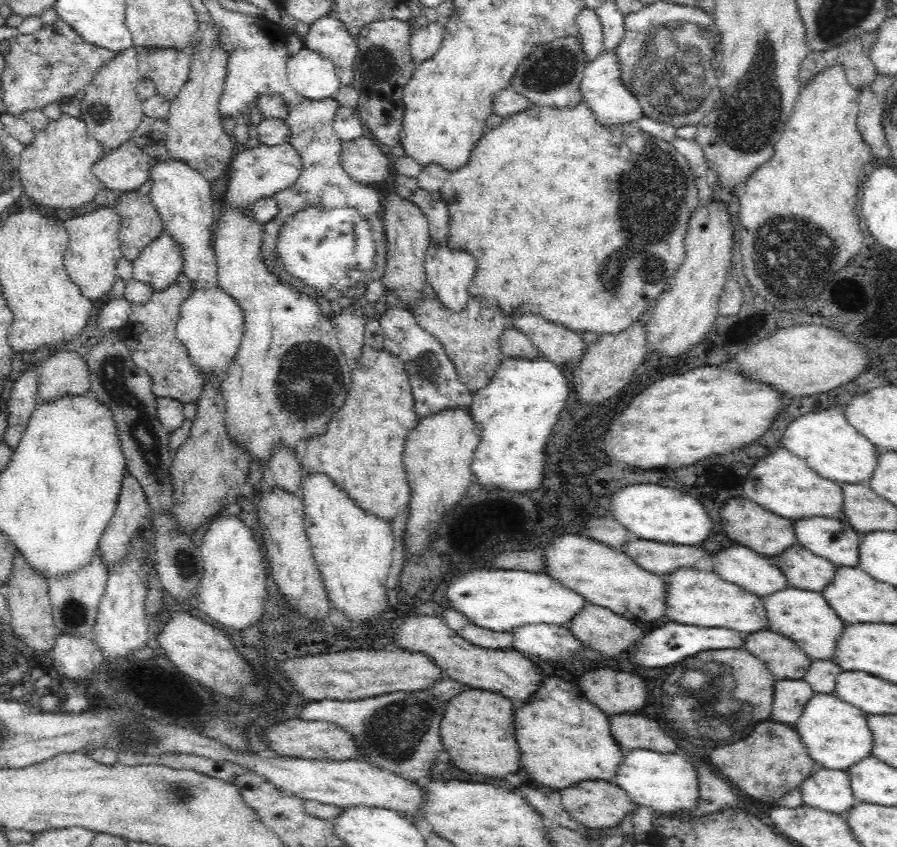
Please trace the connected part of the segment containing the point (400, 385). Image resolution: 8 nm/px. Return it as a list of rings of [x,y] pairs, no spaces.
[[[365,345],[358,358],[348,359],[347,362],[352,372],[352,388],[348,390],[348,398],[346,398],[344,406],[334,414],[334,418],[326,424],[326,427],[324,428],[326,432],[322,431],[321,434],[312,434],[312,436],[308,438],[306,441],[306,454],[301,461],[301,466],[303,467],[304,473],[318,471],[328,475],[328,477],[330,477],[330,479],[332,479],[342,490],[346,490],[364,510],[368,511],[368,514],[379,516],[380,518],[387,519],[388,522],[391,522],[405,510],[409,504],[409,498],[411,497],[411,485],[410,482],[408,482],[407,467],[404,466],[403,458],[400,458],[400,456],[404,454],[404,442],[406,442],[408,430],[412,430],[412,428],[416,426],[416,422],[419,420],[416,411],[414,410],[414,394],[412,393],[412,387],[409,383],[408,373],[404,362],[400,361],[395,354],[392,354],[392,352],[388,351],[384,346],[378,348]]]

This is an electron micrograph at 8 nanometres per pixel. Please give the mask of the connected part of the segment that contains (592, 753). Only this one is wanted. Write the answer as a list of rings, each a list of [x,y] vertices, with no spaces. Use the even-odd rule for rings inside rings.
[[[541,674],[536,690],[525,699],[521,706],[515,707],[514,730],[516,742],[520,746],[522,766],[534,774],[532,778],[543,784],[548,793],[576,784],[588,779],[612,781],[616,776],[616,766],[620,764],[623,751],[610,734],[608,715],[592,702],[584,698],[581,690],[576,690],[574,684],[556,676]]]

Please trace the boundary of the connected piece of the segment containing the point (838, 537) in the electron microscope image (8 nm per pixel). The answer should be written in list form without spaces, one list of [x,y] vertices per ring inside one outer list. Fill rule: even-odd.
[[[845,516],[812,517],[793,520],[796,542],[817,557],[837,566],[859,566],[860,532],[854,530]]]

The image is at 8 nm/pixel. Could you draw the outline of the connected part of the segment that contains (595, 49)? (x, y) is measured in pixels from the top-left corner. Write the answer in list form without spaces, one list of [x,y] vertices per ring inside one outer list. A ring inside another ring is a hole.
[[[584,9],[576,19],[577,34],[581,38],[583,51],[590,61],[604,52],[604,35],[602,25],[595,10]]]

